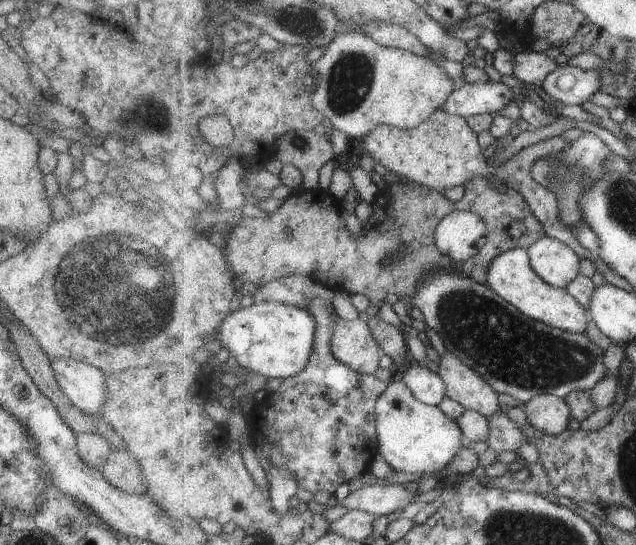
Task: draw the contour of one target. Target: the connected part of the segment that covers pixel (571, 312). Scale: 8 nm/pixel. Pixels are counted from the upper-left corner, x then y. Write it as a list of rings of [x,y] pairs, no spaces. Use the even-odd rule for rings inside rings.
[[[515,248],[497,256],[487,270],[487,280],[489,286],[499,296],[506,298],[527,316],[556,329],[585,334],[587,324],[593,321],[591,314],[588,314],[585,308],[567,292],[567,288],[553,286],[537,274],[527,248]]]

